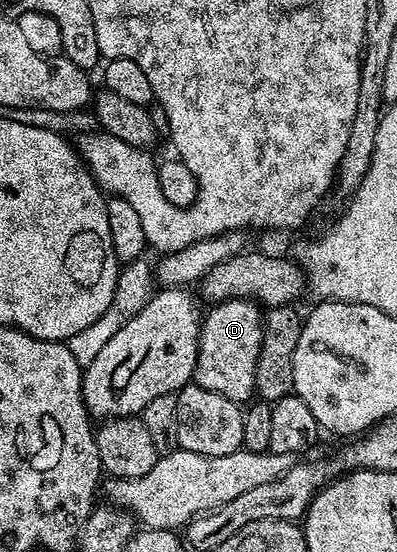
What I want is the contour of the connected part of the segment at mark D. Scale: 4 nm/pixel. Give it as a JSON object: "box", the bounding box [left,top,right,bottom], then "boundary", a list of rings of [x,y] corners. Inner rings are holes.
{"box":[192,300,263,405],"boundary":[[[225,300],[221,304],[212,305],[204,313],[201,323],[197,365],[193,371],[192,383],[203,386],[203,390],[215,390],[215,394],[223,394],[223,398],[231,398],[235,403],[244,405],[250,399],[248,396],[254,395],[257,386],[257,359],[261,349],[262,331],[263,312],[253,301]]]}

